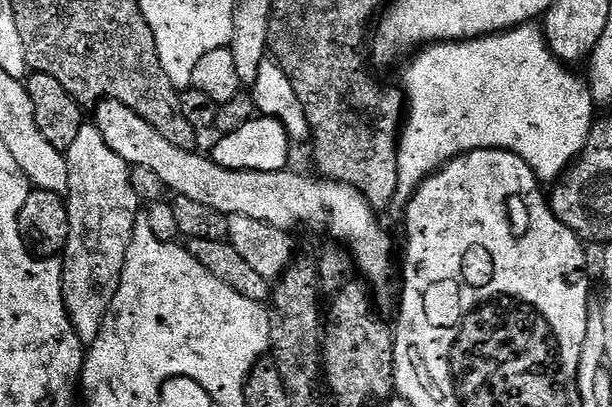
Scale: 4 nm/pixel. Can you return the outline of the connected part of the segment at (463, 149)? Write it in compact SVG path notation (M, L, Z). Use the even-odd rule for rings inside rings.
M523 25L515 27L512 31L503 31L496 35L484 35L480 39L464 39L461 43L436 43L419 50L410 61L410 68L406 71L406 87L404 86L404 95L408 100L408 110L405 112L404 122L401 124L398 136L399 196L409 197L413 195L425 179L429 179L431 175L441 171L447 163L451 163L461 155L467 155L469 151L511 151L513 155L523 159L534 170L534 176L543 184L550 182L550 184L553 184L561 179L570 170L574 160L579 158L582 152L585 151L586 143L590 139L590 131L594 128L596 122L594 98L587 80L585 78L577 79L570 72L573 70L551 53L541 26Z

